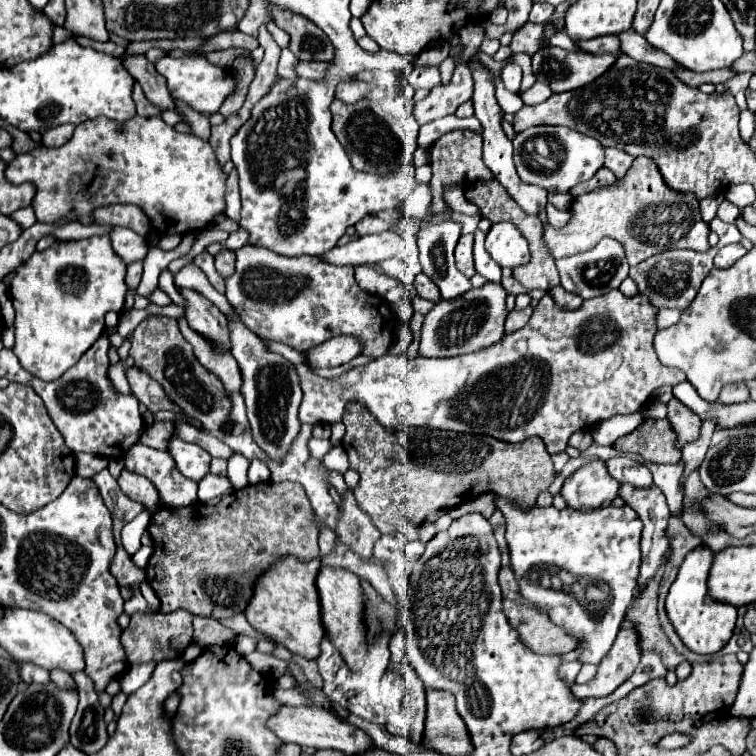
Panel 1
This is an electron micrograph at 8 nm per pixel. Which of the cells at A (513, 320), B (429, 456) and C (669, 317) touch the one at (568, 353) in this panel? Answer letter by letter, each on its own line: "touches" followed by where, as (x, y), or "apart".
A: touches (523, 325)
B: touches (442, 429)
C: touches (655, 319)

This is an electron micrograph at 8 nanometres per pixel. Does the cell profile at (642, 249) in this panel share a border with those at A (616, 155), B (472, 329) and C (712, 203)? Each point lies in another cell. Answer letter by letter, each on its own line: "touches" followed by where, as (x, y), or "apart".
A: touches (627, 173)
B: apart
C: touches (701, 215)

